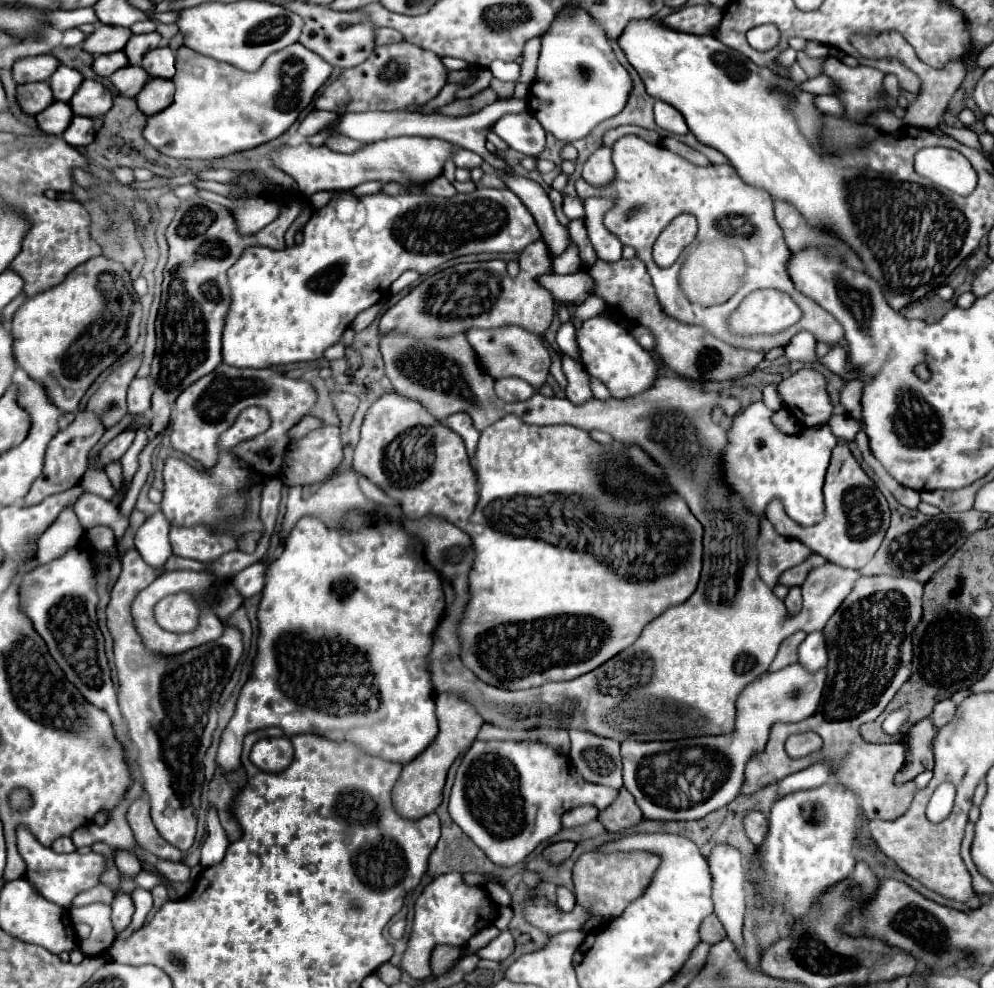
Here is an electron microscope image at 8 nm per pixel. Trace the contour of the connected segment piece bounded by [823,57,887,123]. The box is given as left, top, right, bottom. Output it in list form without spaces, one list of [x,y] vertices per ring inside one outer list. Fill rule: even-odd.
[[[829,57],[823,65],[823,73],[837,83],[839,99],[843,101],[847,115],[853,117],[853,123],[859,123],[865,113],[887,107],[879,99],[883,93],[883,73],[879,69],[865,65],[849,67],[843,61]]]

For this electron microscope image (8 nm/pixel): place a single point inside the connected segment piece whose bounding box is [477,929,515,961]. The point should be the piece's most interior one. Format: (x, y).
(501, 947)

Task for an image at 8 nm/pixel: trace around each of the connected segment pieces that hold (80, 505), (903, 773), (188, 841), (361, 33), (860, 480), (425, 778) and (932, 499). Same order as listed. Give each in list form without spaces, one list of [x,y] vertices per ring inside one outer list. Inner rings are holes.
[[[83,493],[81,499],[75,503],[75,513],[79,517],[79,523],[85,529],[97,527],[97,525],[107,525],[115,531],[115,539],[121,541],[123,533],[129,525],[129,519],[117,513],[117,507],[113,507],[109,501],[105,501],[99,495],[93,493]]]
[[[929,719],[915,723],[901,739],[905,745],[905,765],[895,777],[895,783],[913,781],[919,773],[933,769],[933,735],[935,727]]]
[[[137,549],[125,551],[121,557],[121,575],[111,591],[111,601],[107,605],[107,627],[115,643],[115,665],[119,675],[119,709],[121,715],[129,727],[129,737],[137,747],[137,765],[141,773],[141,781],[145,787],[145,793],[151,801],[151,817],[159,831],[159,835],[177,847],[179,851],[187,851],[193,845],[195,831],[197,831],[197,809],[199,809],[199,795],[201,795],[201,783],[205,779],[203,775],[203,755],[211,745],[211,735],[217,727],[217,701],[231,679],[231,673],[235,665],[241,659],[243,643],[241,633],[235,627],[227,627],[225,633],[207,645],[195,647],[191,651],[185,651],[181,655],[173,657],[155,657],[149,651],[145,651],[130,613],[131,601],[139,591],[143,591],[147,585],[151,585],[159,577],[159,571],[145,565]]]
[[[287,3],[285,7],[299,13],[305,21],[299,43],[305,45],[307,49],[311,49],[313,53],[317,53],[329,65],[341,67],[341,69],[357,67],[373,51],[373,31],[375,31],[375,27],[367,21],[367,17],[363,13],[341,13],[341,11],[325,9],[325,7],[313,5],[313,3]]]
[[[839,443],[833,449],[831,465],[825,477],[825,519],[813,527],[801,527],[783,511],[781,501],[771,501],[767,507],[767,519],[773,523],[777,533],[785,537],[799,539],[805,543],[811,551],[825,557],[829,563],[835,563],[839,567],[849,569],[861,569],[865,567],[875,551],[879,549],[885,531],[889,529],[889,507],[883,497],[883,493],[875,487],[875,483],[867,477],[867,473],[859,467],[855,457],[851,455],[849,447],[845,443]]]
[[[441,693],[435,697],[435,714],[439,719],[439,735],[419,757],[403,767],[403,773],[393,789],[393,807],[397,813],[405,819],[421,819],[423,815],[429,815],[437,809],[437,805],[443,799],[443,785],[449,767],[455,763],[455,759],[473,745],[477,734],[484,721],[481,716],[472,709],[461,697],[447,693]]]
[[[971,483],[967,487],[955,489],[955,491],[923,491],[921,499],[925,503],[931,503],[935,507],[939,507],[941,511],[965,511],[973,507],[973,497],[977,493],[977,483]]]

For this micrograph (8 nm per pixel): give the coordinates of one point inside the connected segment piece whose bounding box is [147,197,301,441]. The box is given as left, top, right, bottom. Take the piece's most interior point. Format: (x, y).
(204, 242)

